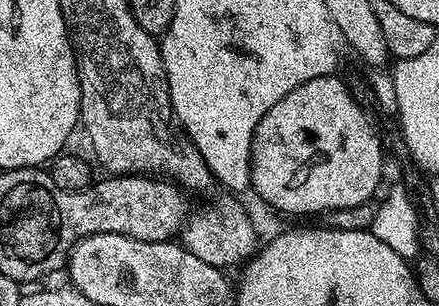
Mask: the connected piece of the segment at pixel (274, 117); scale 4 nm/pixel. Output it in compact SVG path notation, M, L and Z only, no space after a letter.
M336 74L315 77L299 89L291 89L283 101L275 101L253 134L251 191L269 207L285 215L317 215L351 205L369 203L381 182L381 139L365 116L366 108L353 96L350 84Z

